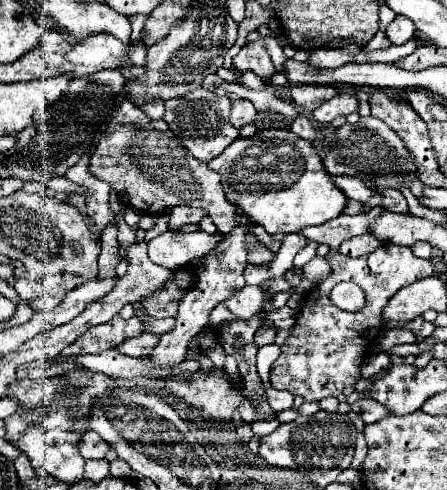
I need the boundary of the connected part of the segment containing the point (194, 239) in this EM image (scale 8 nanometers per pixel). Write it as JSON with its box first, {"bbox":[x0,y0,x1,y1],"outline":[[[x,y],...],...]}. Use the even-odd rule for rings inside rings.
{"bbox":[149,231,219,269],"outline":[[[195,231],[195,233],[163,233],[149,241],[149,259],[157,265],[179,269],[195,257],[205,257],[219,243],[219,237]]]}

